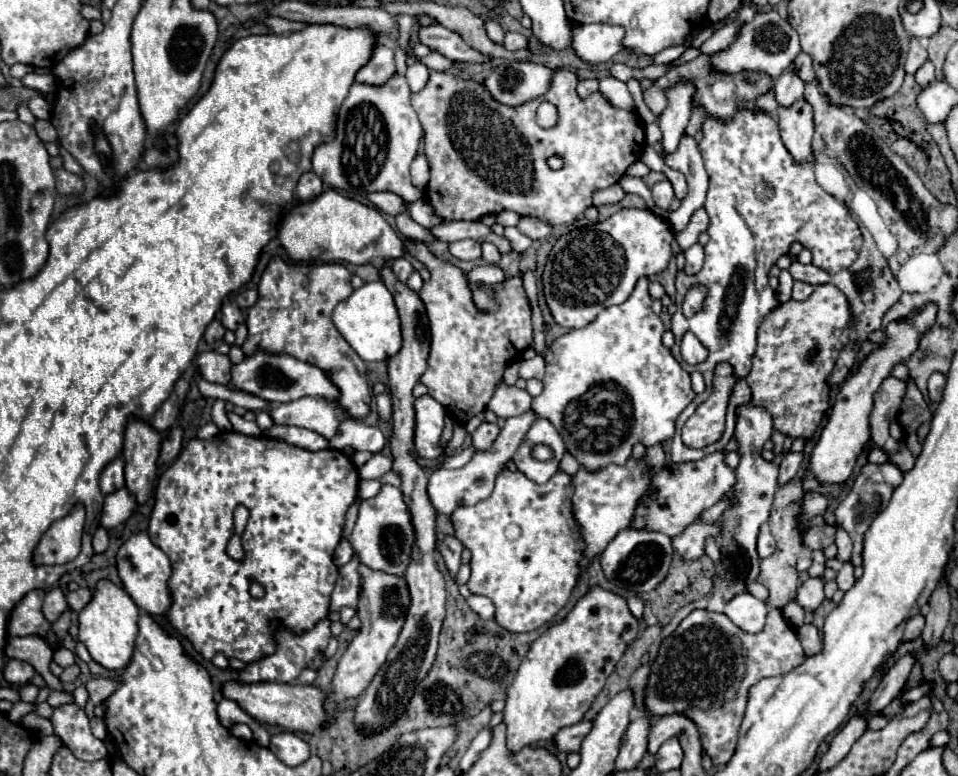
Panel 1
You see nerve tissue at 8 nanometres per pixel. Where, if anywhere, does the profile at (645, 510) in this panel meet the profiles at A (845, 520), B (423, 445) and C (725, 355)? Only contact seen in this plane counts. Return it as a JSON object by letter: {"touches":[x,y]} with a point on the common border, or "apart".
{"A":"apart","B":"apart","C":{"touches":[697,459]}}

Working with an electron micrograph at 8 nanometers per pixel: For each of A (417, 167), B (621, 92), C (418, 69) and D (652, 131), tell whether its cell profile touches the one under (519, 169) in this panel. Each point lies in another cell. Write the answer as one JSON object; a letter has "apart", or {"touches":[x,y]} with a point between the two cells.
{"A":{"touches":[429,168]},"B":{"touches":[611,105]},"C":{"touches":[424,84]},"D":{"touches":[644,135]}}

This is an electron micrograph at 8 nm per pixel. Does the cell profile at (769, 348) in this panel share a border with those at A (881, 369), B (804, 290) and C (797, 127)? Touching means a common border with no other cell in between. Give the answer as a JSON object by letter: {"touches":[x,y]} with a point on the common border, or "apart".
{"A":{"touches":[825,416]},"B":{"touches":[803,299]},"C":"apart"}

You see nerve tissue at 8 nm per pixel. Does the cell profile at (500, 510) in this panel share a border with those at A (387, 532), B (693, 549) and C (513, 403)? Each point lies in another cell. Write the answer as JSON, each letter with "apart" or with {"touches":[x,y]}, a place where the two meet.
{"A":"apart","B":"apart","C":"apart"}

